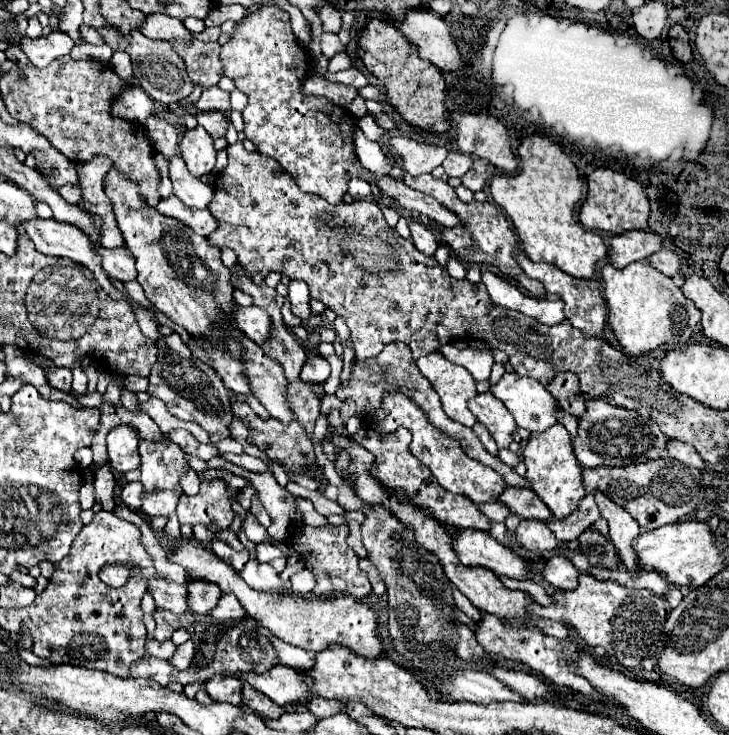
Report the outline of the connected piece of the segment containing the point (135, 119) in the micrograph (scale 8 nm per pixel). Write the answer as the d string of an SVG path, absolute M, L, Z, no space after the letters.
M131 87L111 103L111 115L131 123L143 123L147 115L155 113L155 101L141 89Z

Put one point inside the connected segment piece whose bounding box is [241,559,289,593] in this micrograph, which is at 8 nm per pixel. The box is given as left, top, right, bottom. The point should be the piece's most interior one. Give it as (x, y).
(262, 576)

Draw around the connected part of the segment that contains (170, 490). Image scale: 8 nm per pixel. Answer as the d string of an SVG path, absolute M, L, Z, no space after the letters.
M169 439L163 441L139 441L139 455L141 455L141 477L139 481L143 483L143 495L141 495L141 511L145 515L169 515L171 511L175 511L177 501L181 497L181 487L179 487L179 479L185 473L185 467L189 465L185 459L185 453L171 443Z

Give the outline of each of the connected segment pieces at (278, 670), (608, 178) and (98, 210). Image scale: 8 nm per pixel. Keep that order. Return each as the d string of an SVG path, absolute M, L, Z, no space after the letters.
M275 665L273 669L265 673L239 673L241 681L247 681L253 689L261 691L267 695L271 701L277 705L287 705L287 703L305 703L311 697L311 679L303 679L303 675L297 675L293 667L285 665Z
M607 167L595 169L587 177L587 199L579 211L579 221L587 229L609 231L615 235L631 231L631 229L645 231L647 219L649 219L649 199L637 181Z
M99 157L91 163L75 163L75 167L79 171L81 207L87 209L91 215L101 217L101 223L117 223L111 201L103 191L103 181L111 169L111 161Z

